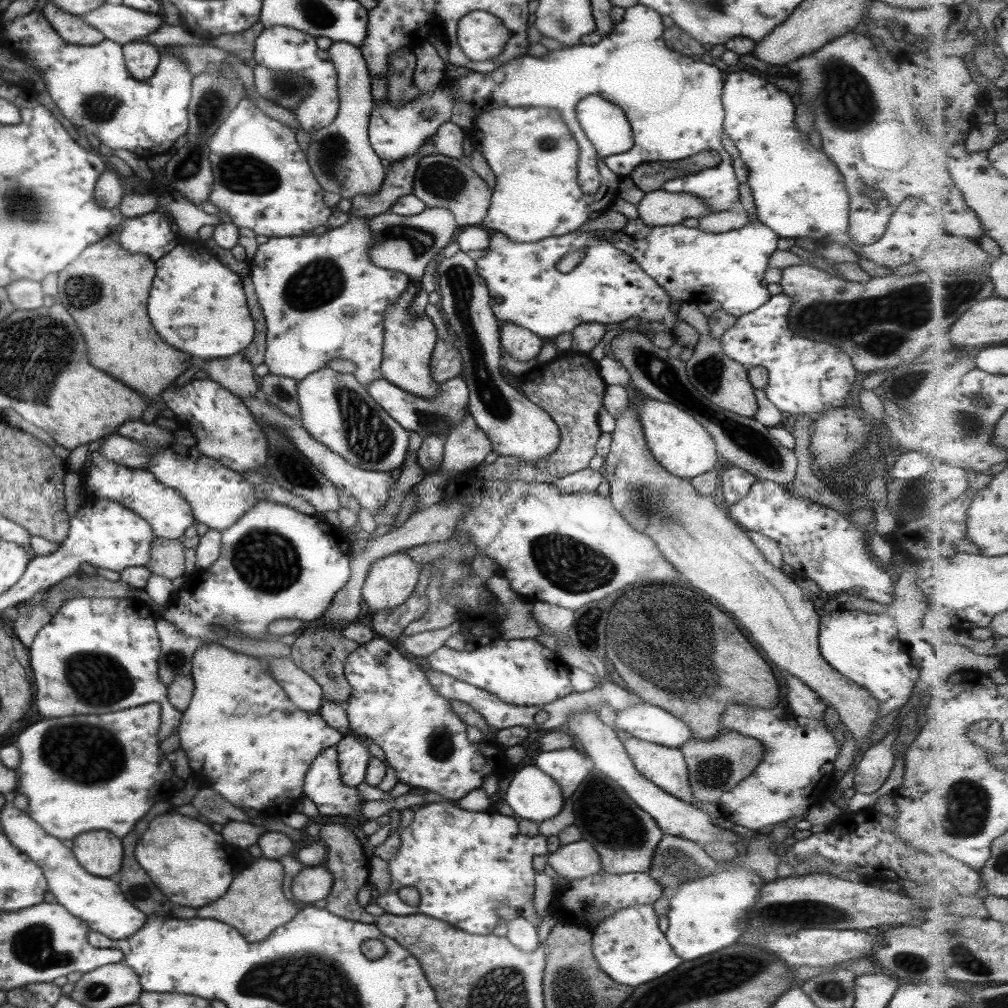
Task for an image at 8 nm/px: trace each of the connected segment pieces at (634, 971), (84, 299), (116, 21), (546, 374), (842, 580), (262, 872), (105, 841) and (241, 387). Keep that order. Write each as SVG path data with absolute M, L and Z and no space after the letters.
M635 904L613 911L597 925L590 941L591 953L611 980L624 986L639 986L681 964L679 956L667 943L664 932L659 931L657 920L652 905Z
M112 235L83 248L79 256L57 274L59 302L85 338L89 364L111 374L111 378L127 384L141 396L159 400L161 390L189 368L189 356L163 344L147 320L145 304L155 276L154 262L145 254L123 250Z
M121 4L103 5L87 11L79 18L98 30L105 39L116 42L119 46L141 40L147 34L163 25L163 15L147 14Z
M569 351L561 356L557 355L555 360L542 366L536 365L517 377L522 395L535 406L542 408L557 425L559 444L547 459L538 462L519 461L515 456L498 456L492 464L480 464L476 475L481 480L510 479L553 484L553 481L567 474L588 468L589 460L596 454L595 447L602 433L597 425L597 414L607 386L601 380L595 362L588 355Z
M757 479L747 494L725 507L728 516L747 532L761 532L774 540L782 554L782 561L790 566L794 577L813 580L821 594L834 592L862 594L877 604L889 605L893 597L891 580L881 570L882 563L867 549L861 530L853 527L838 508L829 508L805 498L789 495L780 484Z
M265 858L253 860L247 868L243 868L237 874L237 880L231 882L227 892L213 904L199 908L197 916L213 918L213 920L233 926L247 942L266 940L272 930L285 924L287 920L291 920L297 913L297 908L291 904L296 901L291 901L283 895L281 889L283 870L281 868L282 866L273 860L265 860Z
M103 830L90 831L74 837L71 841L71 852L87 873L108 878L121 869L123 846L113 834Z
M235 354L223 359L207 360L201 371L207 379L217 382L220 388L237 396L239 399L253 397L258 386L253 380L254 367L244 360L242 354Z

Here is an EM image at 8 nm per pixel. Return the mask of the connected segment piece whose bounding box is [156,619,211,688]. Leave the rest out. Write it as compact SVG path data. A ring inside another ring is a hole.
M158 619L156 631L160 642L157 679L167 688L177 675L190 675L193 652L199 646L211 642L191 638L165 620Z

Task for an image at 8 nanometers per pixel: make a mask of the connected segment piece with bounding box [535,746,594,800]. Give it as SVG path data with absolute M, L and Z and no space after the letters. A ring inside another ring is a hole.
M559 748L549 752L537 751L535 766L559 785L563 800L572 798L579 783L594 770L591 759L577 749Z

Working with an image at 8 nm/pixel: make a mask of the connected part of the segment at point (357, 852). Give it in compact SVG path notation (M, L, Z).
M318 824L320 832L317 836L323 844L326 844L327 848L323 868L332 877L332 887L325 898L324 909L345 920L359 921L363 924L374 923L378 916L367 913L364 907L359 906L357 902L357 891L367 883L369 870L369 858L365 856L359 840L347 828L342 828L339 824Z

